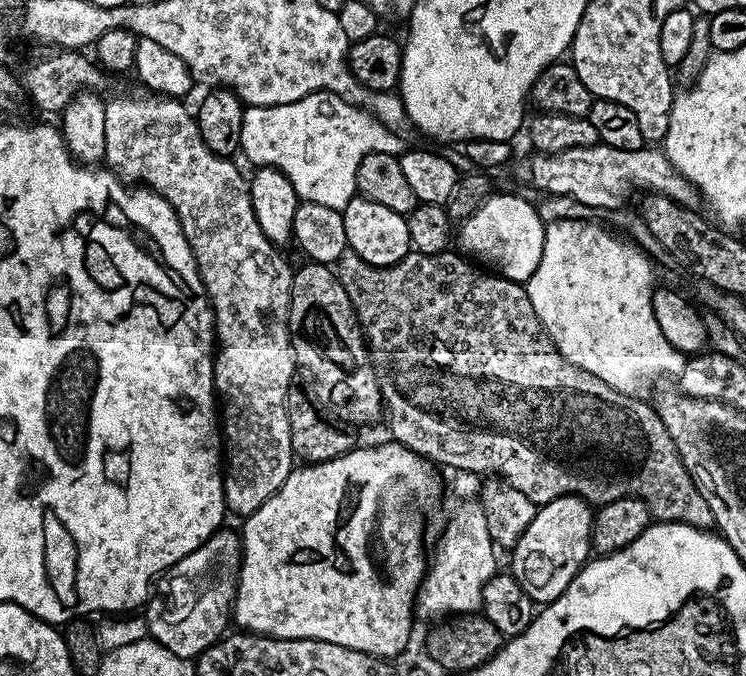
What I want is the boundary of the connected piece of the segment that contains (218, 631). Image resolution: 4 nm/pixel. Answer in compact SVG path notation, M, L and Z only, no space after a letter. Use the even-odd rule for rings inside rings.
M224 531L213 532L210 539L198 546L198 550L186 554L186 558L182 558L173 568L169 568L166 574L161 575L146 604L148 636L166 646L166 650L178 654L183 660L192 660L205 652L211 644L215 644L225 635L224 627L230 624L232 604L236 600L236 581L240 574L242 540L237 533L235 536L232 532Z

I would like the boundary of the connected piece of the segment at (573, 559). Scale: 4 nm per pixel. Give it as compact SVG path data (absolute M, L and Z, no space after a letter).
M559 496L554 502L539 505L534 514L534 522L526 526L526 534L518 538L518 542L510 549L512 568L510 575L516 579L518 586L530 594L532 603L537 606L552 604L564 593L566 586L588 563L592 552L592 522L594 519L593 505L587 504L581 496Z

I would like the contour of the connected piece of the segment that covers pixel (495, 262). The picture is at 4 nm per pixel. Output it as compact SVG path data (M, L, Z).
M496 194L485 200L474 214L459 225L459 251L487 266L493 273L513 280L516 284L524 284L532 277L534 270L538 270L538 262L542 262L545 227L545 221L540 221L540 216L530 201L523 200L520 196Z

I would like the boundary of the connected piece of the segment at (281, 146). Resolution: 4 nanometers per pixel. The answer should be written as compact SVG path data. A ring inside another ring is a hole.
M311 92L298 102L266 106L265 108L245 107L242 118L240 152L252 166L276 168L290 180L301 201L318 202L318 206L343 209L357 195L356 175L362 158L371 152L400 154L405 151L401 137L392 132L371 111L355 104L348 104L332 92Z

